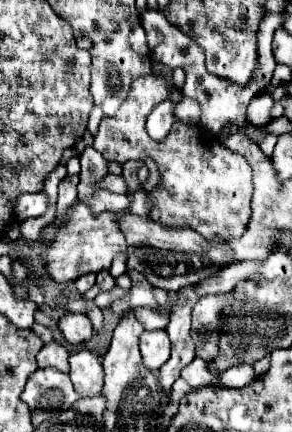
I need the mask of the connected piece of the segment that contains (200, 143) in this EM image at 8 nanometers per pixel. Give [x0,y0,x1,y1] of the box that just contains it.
[93,74,253,238]

